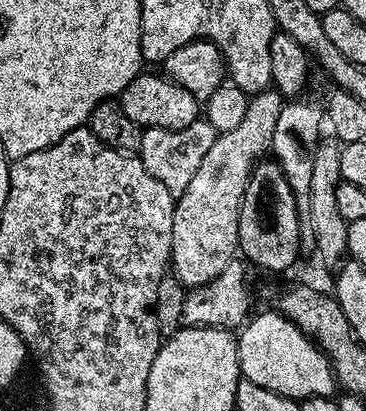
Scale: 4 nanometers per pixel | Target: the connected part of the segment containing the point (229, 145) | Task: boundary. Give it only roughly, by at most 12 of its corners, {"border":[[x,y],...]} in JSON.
{"border":[[251,94],[175,198],[170,269],[210,283],[237,256],[242,195],[285,98]]}

